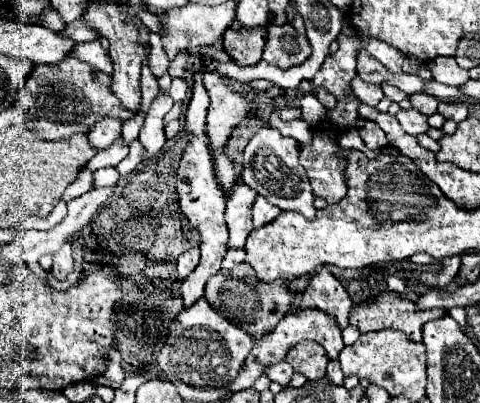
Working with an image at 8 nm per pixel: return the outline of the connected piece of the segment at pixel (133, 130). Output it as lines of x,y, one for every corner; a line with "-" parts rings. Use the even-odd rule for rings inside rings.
145,112
139,114
139,116
135,116
135,118
131,118
131,120
127,120
127,122
123,122
123,134
121,134
121,138
127,144
133,142
133,140
137,140
137,134
139,134
139,130
143,126
143,120
145,120
143,116
145,116

